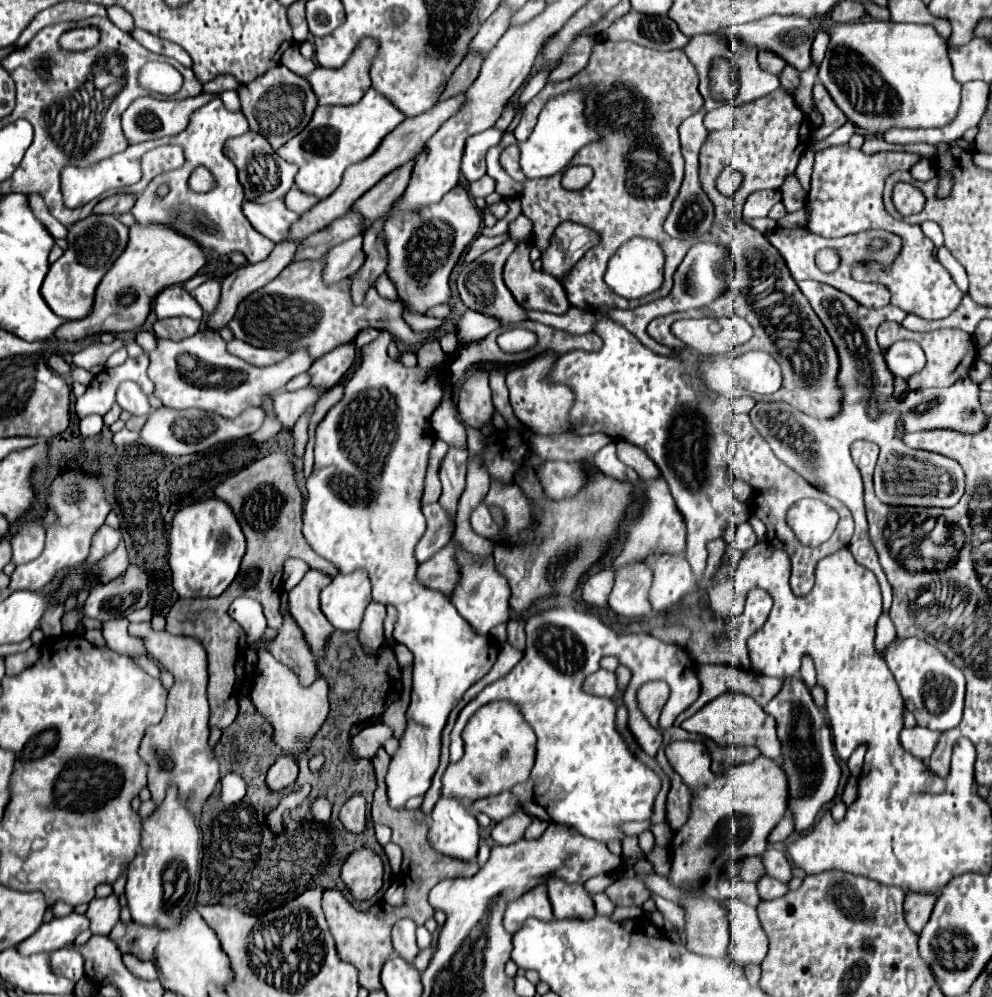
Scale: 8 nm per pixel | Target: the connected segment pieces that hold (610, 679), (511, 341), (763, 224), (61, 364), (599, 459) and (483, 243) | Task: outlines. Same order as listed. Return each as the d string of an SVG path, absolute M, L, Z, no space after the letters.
M598 670L590 676L586 676L586 682L582 684L582 690L594 696L614 696L616 694L616 676L614 672L606 672L606 670Z
M512 328L502 334L502 352L516 354L532 348L536 344L536 334L526 328Z
M742 218L746 224L750 224L754 230L758 230L758 232L768 232L769 230L774 230L776 228L776 221L771 218L754 218L754 220L750 220L750 218Z
M52 354L52 356L48 358L48 364L50 364L50 368L52 368L54 372L58 372L60 376L64 376L64 374L68 374L68 372L72 370L72 366L66 364L66 362L62 360L62 356L58 356L58 354Z
M610 442L608 446L604 446L596 456L594 456L594 464L608 476L614 476L618 480L626 480L626 482L638 482L638 474L628 468L626 464L622 464L616 456L616 442Z
M504 234L504 236L496 236L496 238L488 238L488 236L476 236L476 240L472 242L472 246L470 246L468 254L464 256L464 264L470 264L472 260L476 260L476 258L478 258L478 256L482 256L484 252L492 250L494 246L502 244L504 240L506 240L506 234Z

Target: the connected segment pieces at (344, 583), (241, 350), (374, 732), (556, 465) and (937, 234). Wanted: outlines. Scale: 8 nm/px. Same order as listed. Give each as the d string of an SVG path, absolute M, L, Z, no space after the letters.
M366 572L338 574L322 590L322 612L328 622L342 632L354 632L366 606L370 604L370 580Z
M232 340L228 342L228 352L232 356L238 356L242 358L244 362L252 364L252 366L270 366L270 364L276 364L276 362L282 362L290 352L274 352L274 350L268 350L268 348L254 348L242 340Z
M370 724L360 734L354 734L350 740L350 752L354 758L372 758L378 748L392 736L386 724Z
M544 462L536 470L536 476L546 496L552 500L574 496L584 486L586 480L580 464L568 464L568 462Z
M924 222L924 224L922 224L922 230L924 230L924 234L934 242L936 249L940 248L940 246L944 244L942 230L938 228L938 224L934 224L934 222Z

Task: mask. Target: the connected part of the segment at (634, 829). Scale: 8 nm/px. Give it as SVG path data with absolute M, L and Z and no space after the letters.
M646 820L646 822L626 822L626 824L622 824L620 826L620 832L624 832L624 834L634 834L634 836L638 836L640 832L644 832L644 830L648 830L652 824Z

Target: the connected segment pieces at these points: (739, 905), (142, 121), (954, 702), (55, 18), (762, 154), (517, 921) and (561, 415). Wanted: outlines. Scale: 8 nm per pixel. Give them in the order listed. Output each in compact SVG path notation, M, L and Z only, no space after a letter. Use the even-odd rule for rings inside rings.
M726 900L726 906L728 906L728 918L730 918L730 946L728 946L728 950L732 956L732 962L740 968L742 968L742 964L738 964L738 956L760 956L760 962L762 962L768 952L768 944L766 944L768 940L760 926L756 908L752 908L740 900Z
M204 92L194 98L188 98L188 100L156 100L152 96L142 96L142 98L134 100L128 106L128 110L122 114L124 136L130 144L156 140L156 138L164 138L164 136L176 136L178 132L182 132L188 126L192 112L198 110L200 106L208 104L212 98L214 98L212 94L204 94Z
M906 638L904 642L894 642L884 656L890 672L896 678L904 706L914 714L916 724L930 730L950 730L962 720L964 710L964 674L932 644L920 638Z
M66 1L62 4L56 4L54 8L48 8L46 12L40 12L36 18L30 22L30 28L26 28L26 32L22 32L20 38L15 42L16 48L22 48L46 26L58 24L58 22L78 22L78 20L86 20L92 16L100 16L100 18L108 18L106 8L98 6L98 4L90 4L90 2Z
M782 88L742 106L722 103L706 114L704 125L709 134L700 148L699 179L702 178L702 188L706 188L708 198L716 198L716 202L744 202L756 190L778 190L784 178L796 170L800 156L810 144L808 116ZM722 166L734 166L744 174L744 184L734 198L714 192L714 176L718 176Z
M540 884L538 888L532 888L518 900L512 900L506 908L504 916L504 928L506 932L514 934L518 928L528 920L528 918L538 918L542 922L550 922L552 916L552 906L548 900L548 888L546 884Z
M544 354L534 358L532 362L520 366L520 370L510 370L506 374L506 386L510 390L510 404L516 418L536 434L562 434L568 428L568 410L574 404L574 394L566 386L550 386L546 382L546 374L554 366L556 356Z

